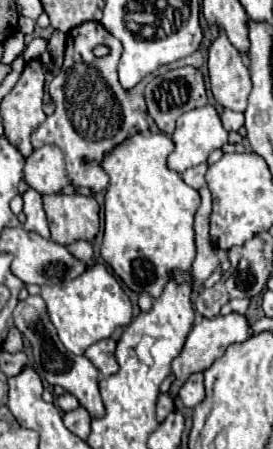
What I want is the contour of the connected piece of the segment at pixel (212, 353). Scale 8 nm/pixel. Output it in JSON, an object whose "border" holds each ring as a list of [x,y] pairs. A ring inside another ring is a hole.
{"border":[[[229,313],[229,315],[217,315],[213,319],[203,319],[201,323],[193,325],[193,329],[187,335],[185,347],[181,349],[181,353],[173,359],[173,373],[175,373],[175,383],[171,387],[171,395],[177,395],[177,389],[185,383],[185,379],[197,371],[205,371],[213,365],[213,361],[217,361],[229,345],[233,343],[241,343],[245,341],[249,335],[249,321],[245,315],[241,313]]]}

